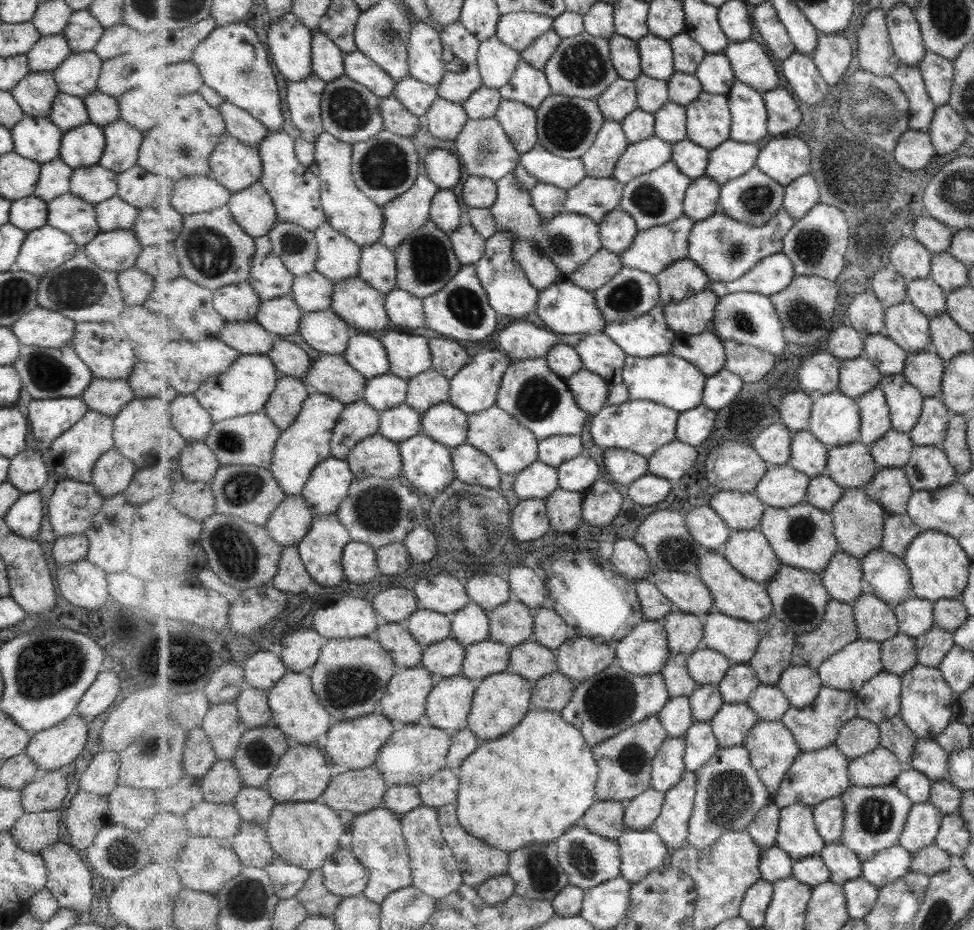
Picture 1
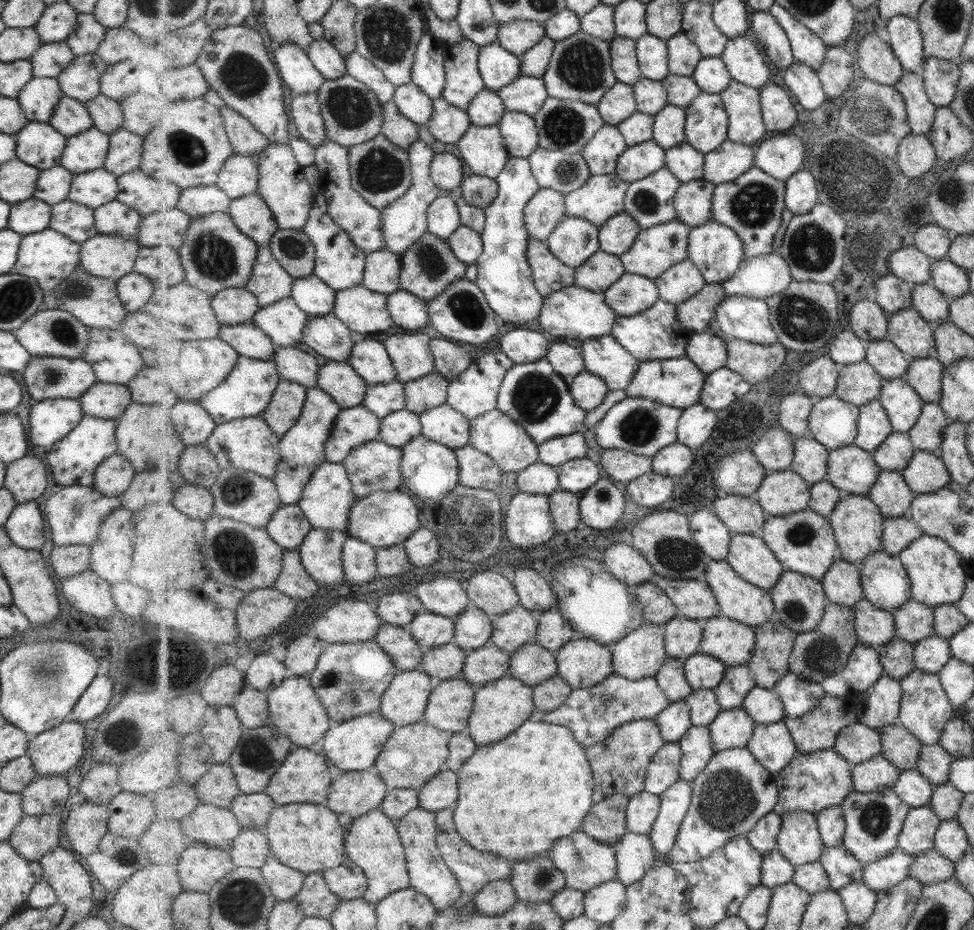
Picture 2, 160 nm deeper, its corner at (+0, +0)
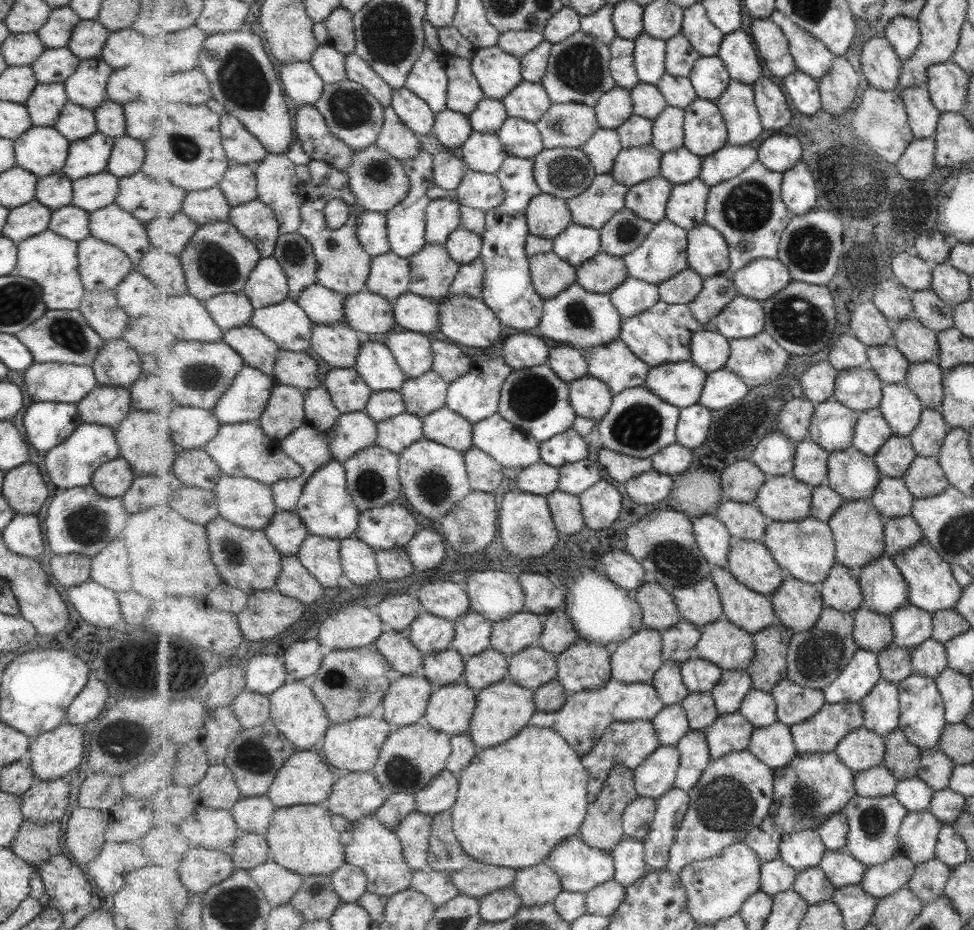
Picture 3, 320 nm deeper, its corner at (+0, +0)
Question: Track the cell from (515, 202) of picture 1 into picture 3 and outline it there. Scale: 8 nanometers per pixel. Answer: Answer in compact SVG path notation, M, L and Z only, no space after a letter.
M572 223L553 240L553 252L577 268L602 253L600 229Z

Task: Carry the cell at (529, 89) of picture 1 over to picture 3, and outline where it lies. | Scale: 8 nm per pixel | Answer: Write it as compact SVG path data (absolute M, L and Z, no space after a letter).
M521 81L503 100L508 116L536 123L552 107L552 100L542 83Z

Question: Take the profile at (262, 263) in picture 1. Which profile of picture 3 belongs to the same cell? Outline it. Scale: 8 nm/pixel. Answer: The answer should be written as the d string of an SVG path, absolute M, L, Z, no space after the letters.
M263 257L253 270L243 293L255 309L290 299L288 276L274 257Z

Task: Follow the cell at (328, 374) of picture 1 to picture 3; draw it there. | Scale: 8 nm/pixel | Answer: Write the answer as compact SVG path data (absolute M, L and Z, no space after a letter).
M333 367L326 374L325 387L342 413L365 411L373 393L372 388L355 368Z

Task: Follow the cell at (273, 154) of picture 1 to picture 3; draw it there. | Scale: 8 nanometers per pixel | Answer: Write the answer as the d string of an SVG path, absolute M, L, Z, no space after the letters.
M286 154L268 155L255 165L258 180L258 199L268 204L276 213L280 221L280 235L298 232L303 224L301 207L304 206L305 197L301 190L302 181L297 178L295 163Z

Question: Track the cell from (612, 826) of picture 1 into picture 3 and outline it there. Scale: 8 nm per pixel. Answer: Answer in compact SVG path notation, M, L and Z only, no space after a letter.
M615 763L605 788L596 801L588 806L588 815L579 834L585 843L593 848L612 852L626 838L623 819L625 809L639 796L640 794L636 791L634 772L625 768L622 763Z

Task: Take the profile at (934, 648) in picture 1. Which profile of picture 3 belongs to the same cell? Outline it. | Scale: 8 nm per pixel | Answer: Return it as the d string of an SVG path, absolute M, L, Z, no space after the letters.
M933 638L912 648L912 663L917 675L939 678L948 667L948 651L944 643Z

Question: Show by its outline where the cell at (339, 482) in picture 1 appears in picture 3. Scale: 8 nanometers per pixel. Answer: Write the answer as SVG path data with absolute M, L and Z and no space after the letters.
M331 459L320 470L313 473L305 485L296 512L304 520L310 534L341 541L356 535L362 512L357 509L352 493L348 491L348 477L344 463Z

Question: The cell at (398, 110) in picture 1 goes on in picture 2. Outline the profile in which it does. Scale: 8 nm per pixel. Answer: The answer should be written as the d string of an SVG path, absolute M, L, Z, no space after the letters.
M394 100L384 105L384 111L385 120L382 133L393 141L393 144L409 150L412 144L419 140L420 125L401 114Z

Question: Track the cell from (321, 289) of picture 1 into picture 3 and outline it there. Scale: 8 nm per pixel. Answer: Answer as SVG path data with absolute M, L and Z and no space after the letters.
M317 282L301 292L297 304L306 310L314 323L331 326L346 320L345 298Z

